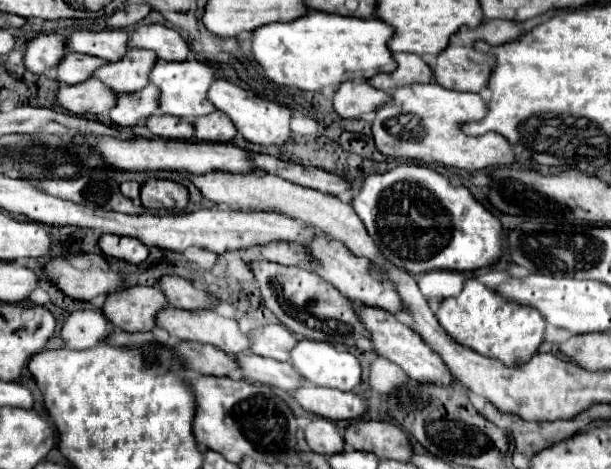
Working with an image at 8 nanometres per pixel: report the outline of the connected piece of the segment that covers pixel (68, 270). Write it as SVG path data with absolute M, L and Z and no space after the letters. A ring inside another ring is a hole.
M86 253L66 255L66 257L60 255L44 265L44 273L54 281L54 285L64 295L76 301L92 301L98 295L108 295L120 289L120 283L122 283L122 275L118 271L112 271L110 263L102 255L86 255Z

